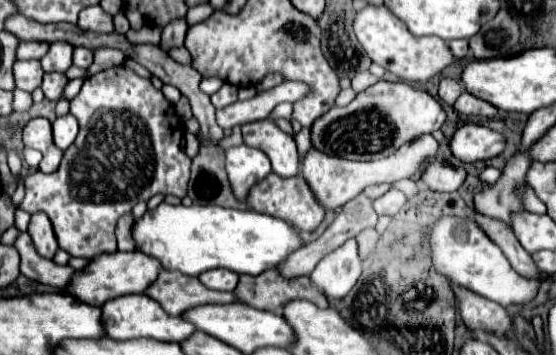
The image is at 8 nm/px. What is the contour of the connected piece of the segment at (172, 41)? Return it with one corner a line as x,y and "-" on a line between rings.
181,17
181,19
173,19
173,21
169,21
167,25
165,25
165,29
163,29
163,37
161,37
161,49
171,49
171,47
175,47
175,45
183,45
183,41
185,41
185,33
187,33
187,21
185,21
185,17

